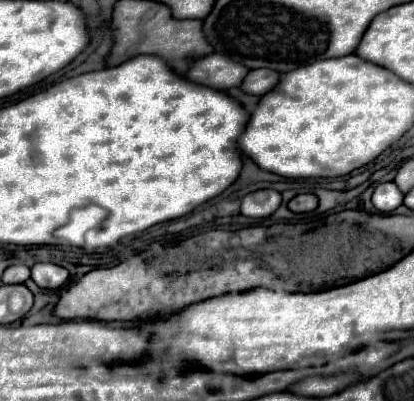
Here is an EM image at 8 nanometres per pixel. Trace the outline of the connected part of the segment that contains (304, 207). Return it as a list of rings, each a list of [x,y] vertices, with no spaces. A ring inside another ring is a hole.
[[[299,194],[287,206],[289,206],[291,212],[297,212],[297,214],[313,212],[317,208],[317,196],[313,196],[313,194]]]

